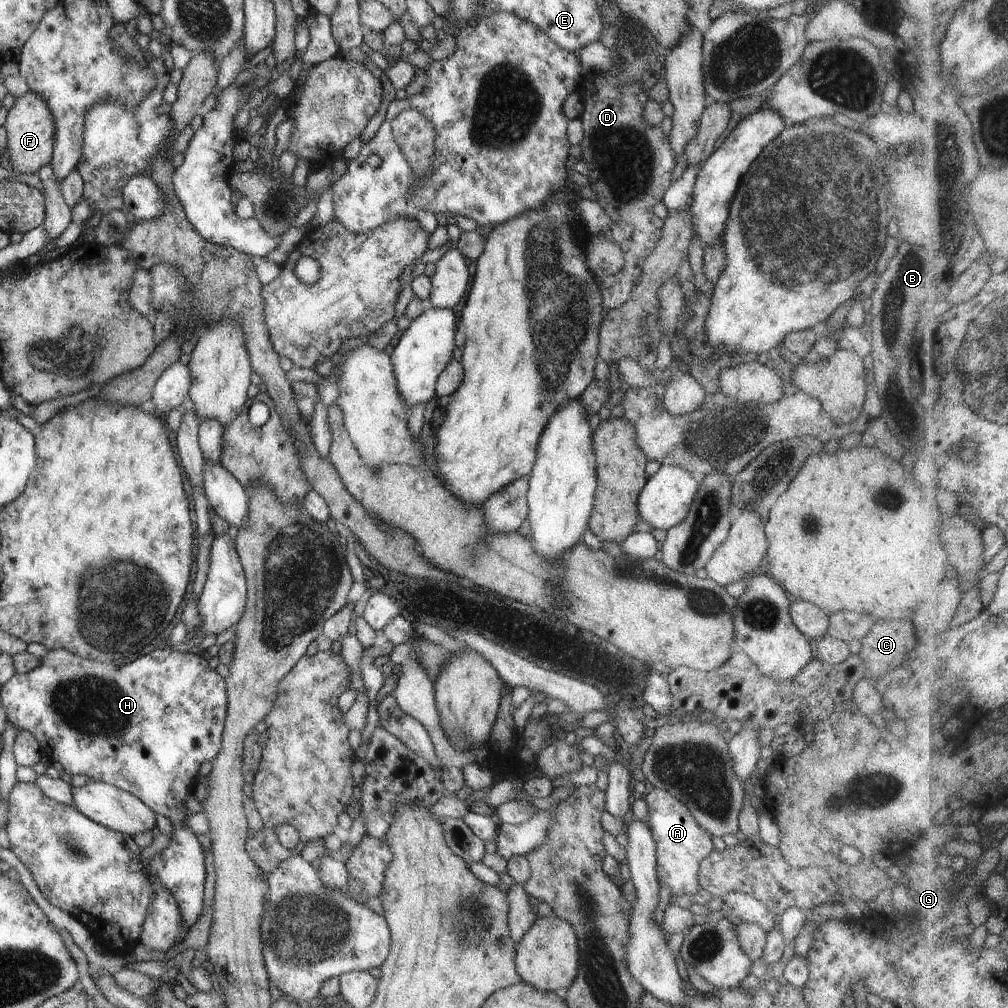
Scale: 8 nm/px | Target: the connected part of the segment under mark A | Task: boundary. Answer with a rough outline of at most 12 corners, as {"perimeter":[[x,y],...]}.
{"perimeter":[[668,791],[645,793],[658,882],[700,889],[713,836]]}

